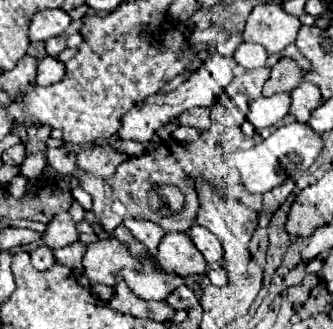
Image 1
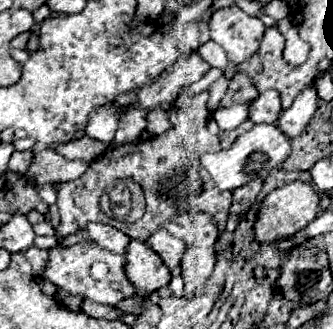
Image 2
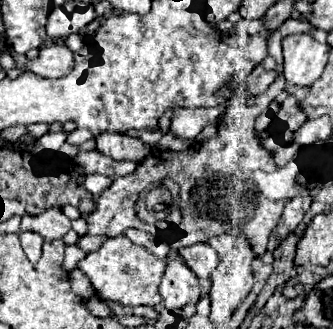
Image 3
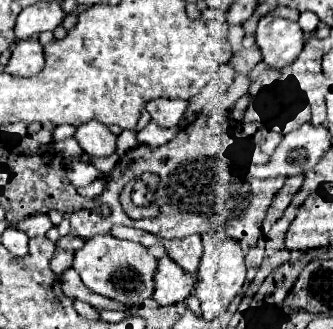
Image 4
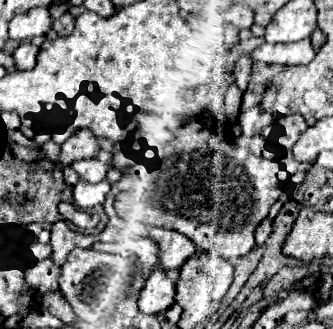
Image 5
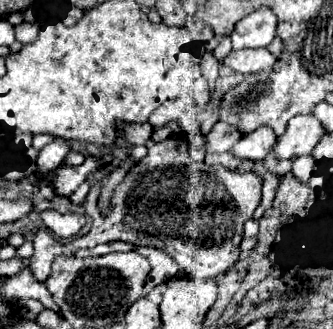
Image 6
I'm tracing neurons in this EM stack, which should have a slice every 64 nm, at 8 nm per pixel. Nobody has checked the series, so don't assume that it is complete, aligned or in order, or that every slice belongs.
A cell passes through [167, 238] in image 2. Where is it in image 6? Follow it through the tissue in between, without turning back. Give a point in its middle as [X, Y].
[163, 267]

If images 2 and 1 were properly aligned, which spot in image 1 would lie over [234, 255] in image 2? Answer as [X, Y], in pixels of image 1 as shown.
[272, 252]

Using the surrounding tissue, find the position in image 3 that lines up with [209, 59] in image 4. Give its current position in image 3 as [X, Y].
[232, 72]

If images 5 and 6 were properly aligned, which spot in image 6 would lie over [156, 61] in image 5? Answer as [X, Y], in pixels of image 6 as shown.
[126, 60]

